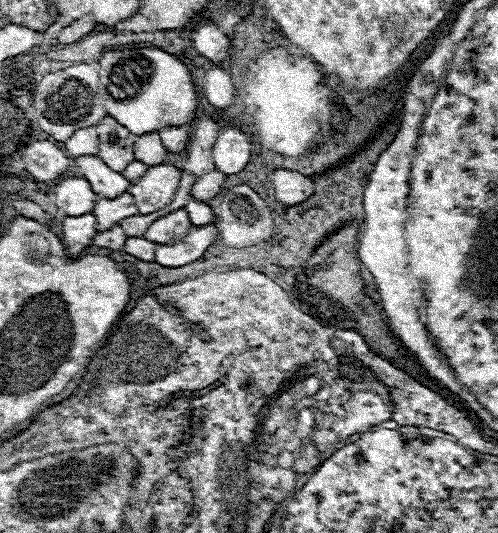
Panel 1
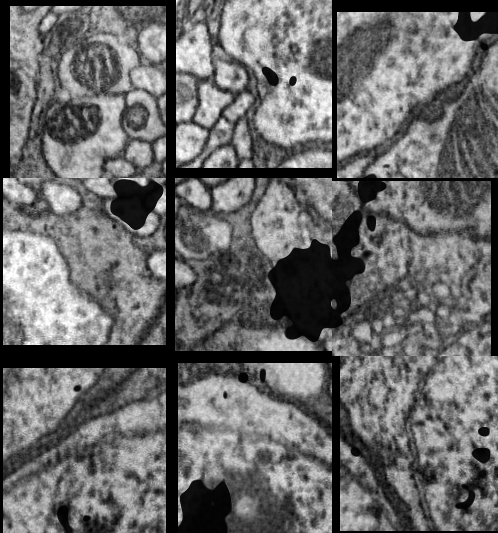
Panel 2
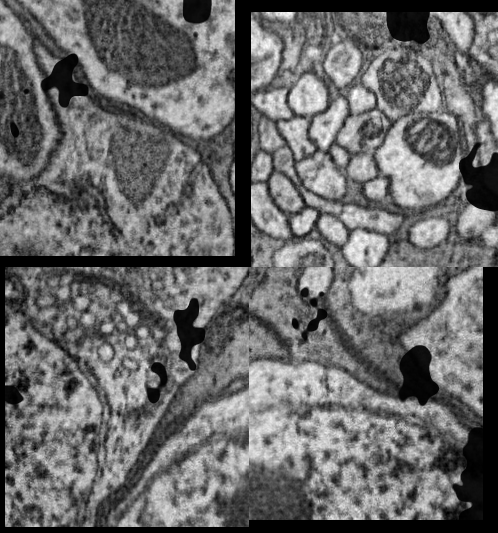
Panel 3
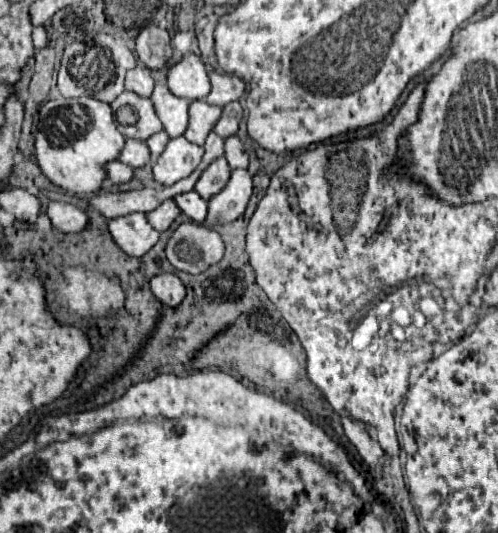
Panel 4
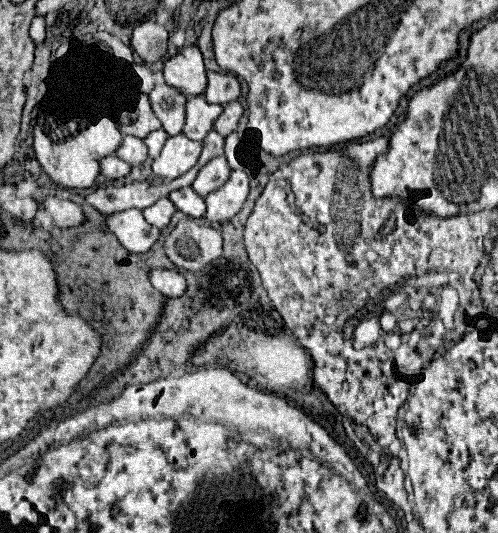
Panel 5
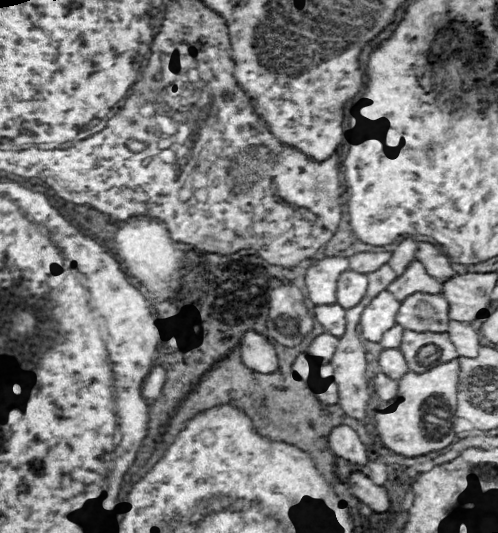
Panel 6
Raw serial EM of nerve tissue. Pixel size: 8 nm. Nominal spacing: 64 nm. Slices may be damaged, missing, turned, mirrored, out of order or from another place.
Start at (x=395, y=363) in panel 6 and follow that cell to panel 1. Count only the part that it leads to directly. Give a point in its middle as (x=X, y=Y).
(x=149, y=148)

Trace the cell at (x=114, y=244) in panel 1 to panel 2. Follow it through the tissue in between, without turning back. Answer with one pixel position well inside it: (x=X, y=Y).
(x=240, y=104)

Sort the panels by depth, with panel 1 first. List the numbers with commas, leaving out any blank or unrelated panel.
1, 3, 4, 5, 2, 6

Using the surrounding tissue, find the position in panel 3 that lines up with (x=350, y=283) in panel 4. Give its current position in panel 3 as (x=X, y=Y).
(x=151, y=276)

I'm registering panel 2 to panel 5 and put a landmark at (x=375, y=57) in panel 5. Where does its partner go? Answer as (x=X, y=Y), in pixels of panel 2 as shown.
(x=379, y=68)

